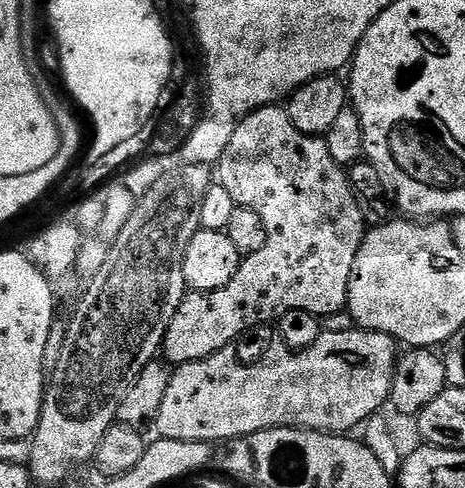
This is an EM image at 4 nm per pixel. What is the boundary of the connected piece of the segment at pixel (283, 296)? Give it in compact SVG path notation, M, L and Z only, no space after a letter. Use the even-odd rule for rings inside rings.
M265 105L261 109L256 109L253 113L248 113L246 117L240 118L239 124L234 128L231 135L231 143L227 143L227 151L218 159L215 166L216 180L235 199L238 207L244 207L255 211L259 219L263 219L263 227L267 227L267 243L263 243L263 248L255 251L255 255L242 260L239 271L235 271L235 279L227 283L227 287L219 287L219 291L210 293L186 292L185 298L179 303L179 311L175 311L175 319L171 319L171 327L167 327L167 335L163 346L163 357L170 366L186 365L195 363L199 359L207 359L219 351L230 348L236 337L241 337L245 333L245 328L257 329L260 325L272 326L287 311L311 311L319 318L329 317L333 313L340 313L346 308L349 299L349 284L351 283L351 271L355 267L355 255L359 255L359 247L363 243L367 226L363 219L363 211L359 211L359 203L353 194L353 188L349 186L348 172L335 159L331 159L331 151L327 143L320 137L311 133L299 131L295 123L291 123L288 112L277 105Z

